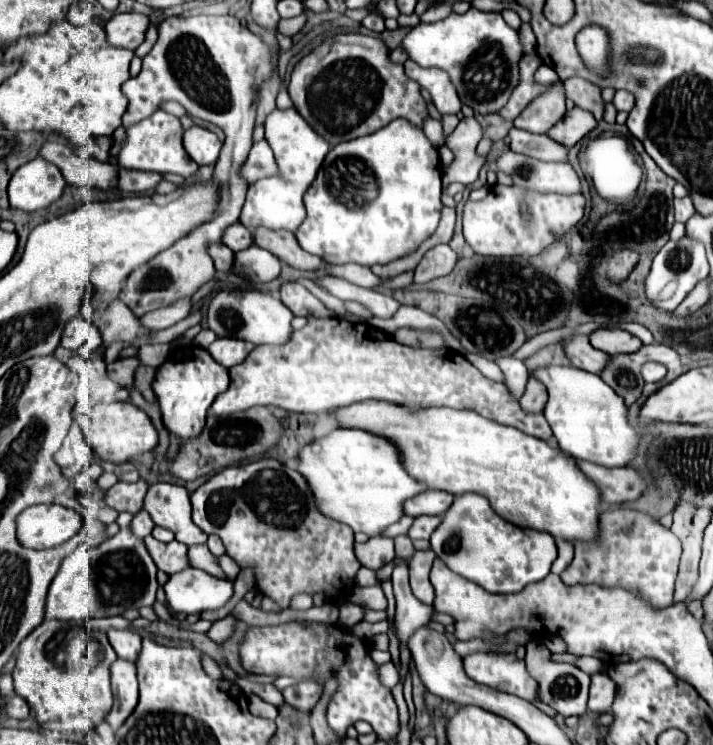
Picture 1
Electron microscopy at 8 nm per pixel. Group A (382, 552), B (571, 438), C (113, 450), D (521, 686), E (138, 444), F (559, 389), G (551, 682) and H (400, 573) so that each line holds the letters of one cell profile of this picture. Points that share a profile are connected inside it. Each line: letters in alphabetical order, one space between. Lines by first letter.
A
B F
C E
D
G
H

